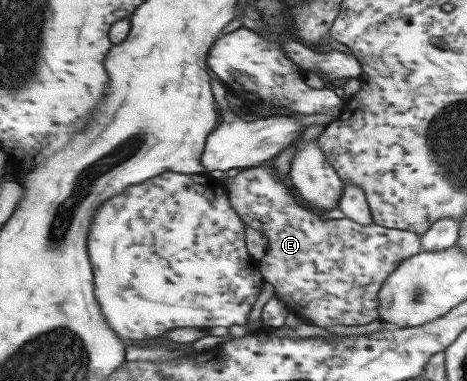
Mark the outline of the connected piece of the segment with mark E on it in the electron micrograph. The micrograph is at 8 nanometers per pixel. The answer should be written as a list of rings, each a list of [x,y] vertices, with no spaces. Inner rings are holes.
[[[265,162],[261,168],[250,168],[241,170],[239,176],[227,178],[230,200],[233,200],[233,208],[241,212],[248,226],[260,230],[268,236],[269,245],[267,255],[261,260],[261,274],[264,280],[271,283],[277,292],[277,298],[285,304],[289,302],[289,308],[299,310],[299,318],[309,318],[313,325],[323,326],[363,326],[380,320],[379,301],[380,290],[385,281],[397,271],[399,264],[406,259],[421,253],[422,235],[415,234],[412,230],[387,228],[377,223],[359,224],[356,220],[326,219],[321,214],[313,214],[311,210],[303,208],[293,190],[287,188],[285,180],[276,171],[276,168]]]

